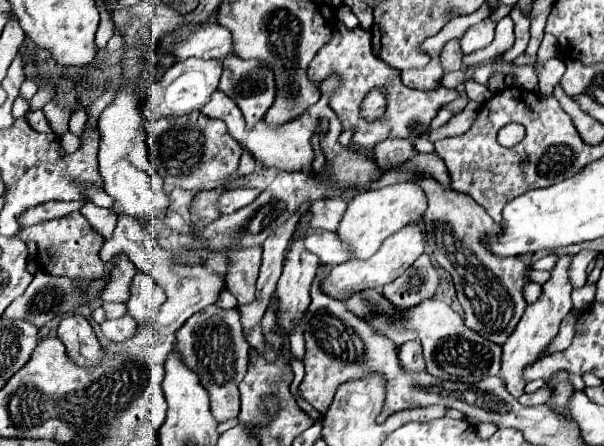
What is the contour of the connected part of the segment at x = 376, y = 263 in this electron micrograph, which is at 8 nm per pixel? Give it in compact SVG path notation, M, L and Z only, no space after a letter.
M408 224L402 230L398 230L398 234L392 234L382 246L380 250L366 258L366 260L348 260L344 264L338 264L334 268L330 268L324 278L322 278L322 290L326 290L326 294L330 294L336 300L342 300L358 290L366 290L366 288L382 288L384 284L396 280L406 268L410 268L414 264L414 260L424 252L426 248L426 240L424 240L424 224Z

